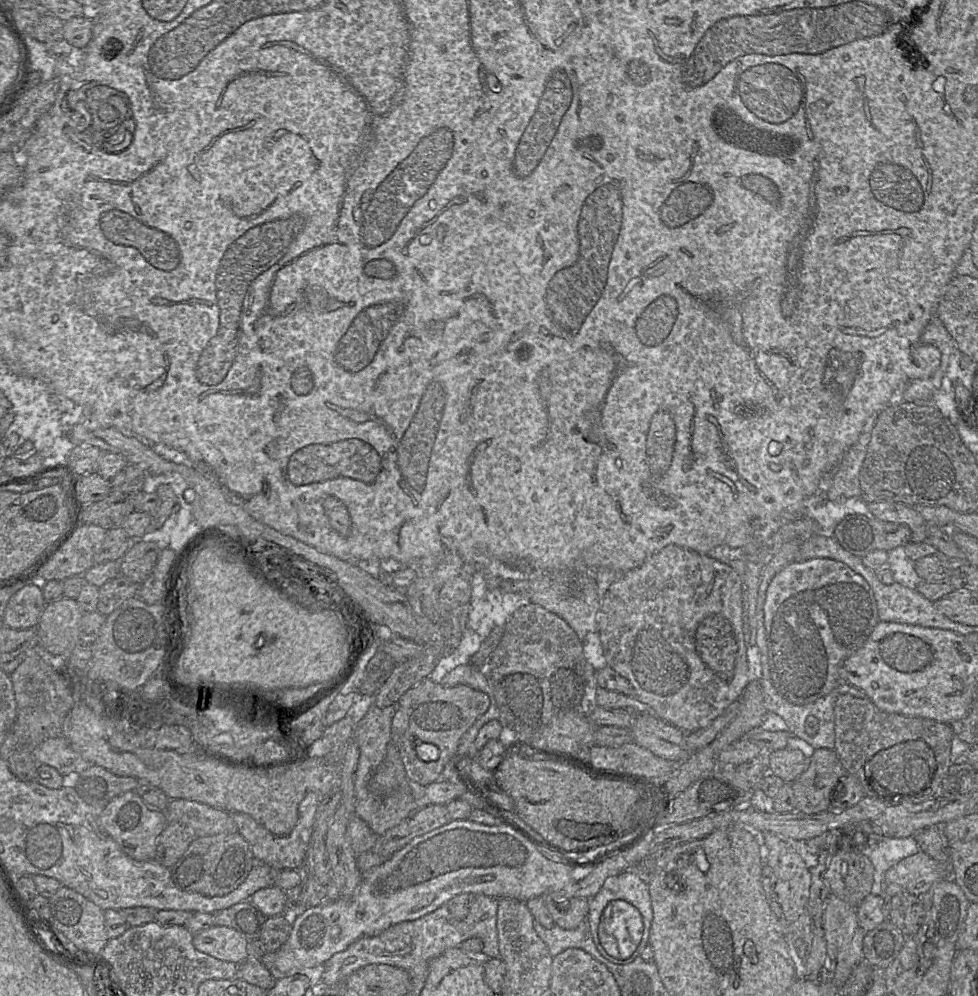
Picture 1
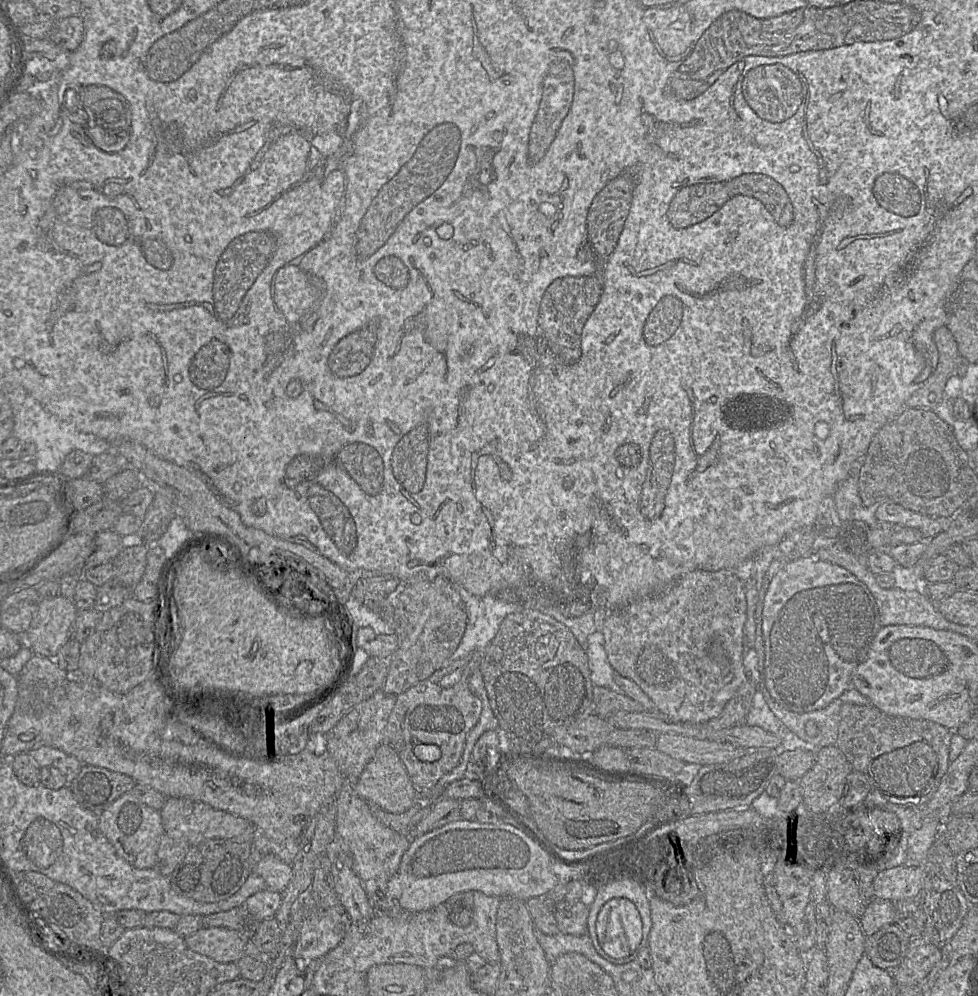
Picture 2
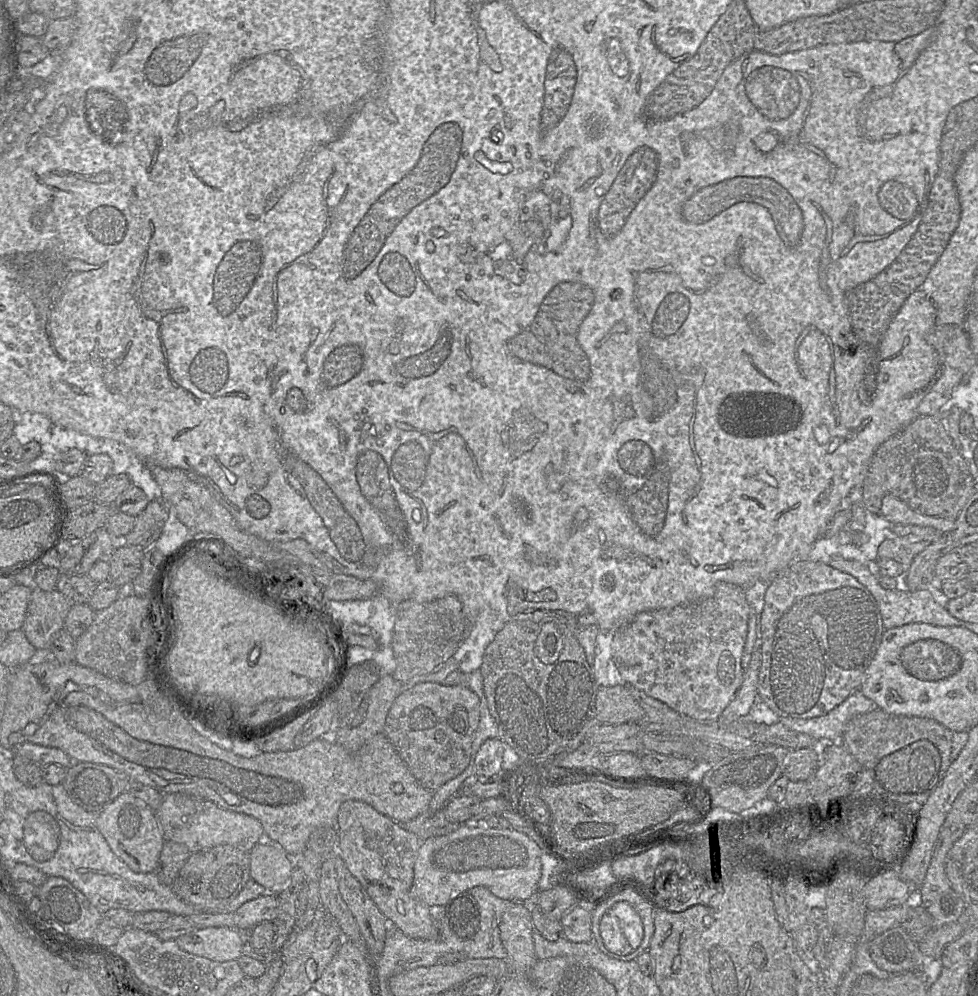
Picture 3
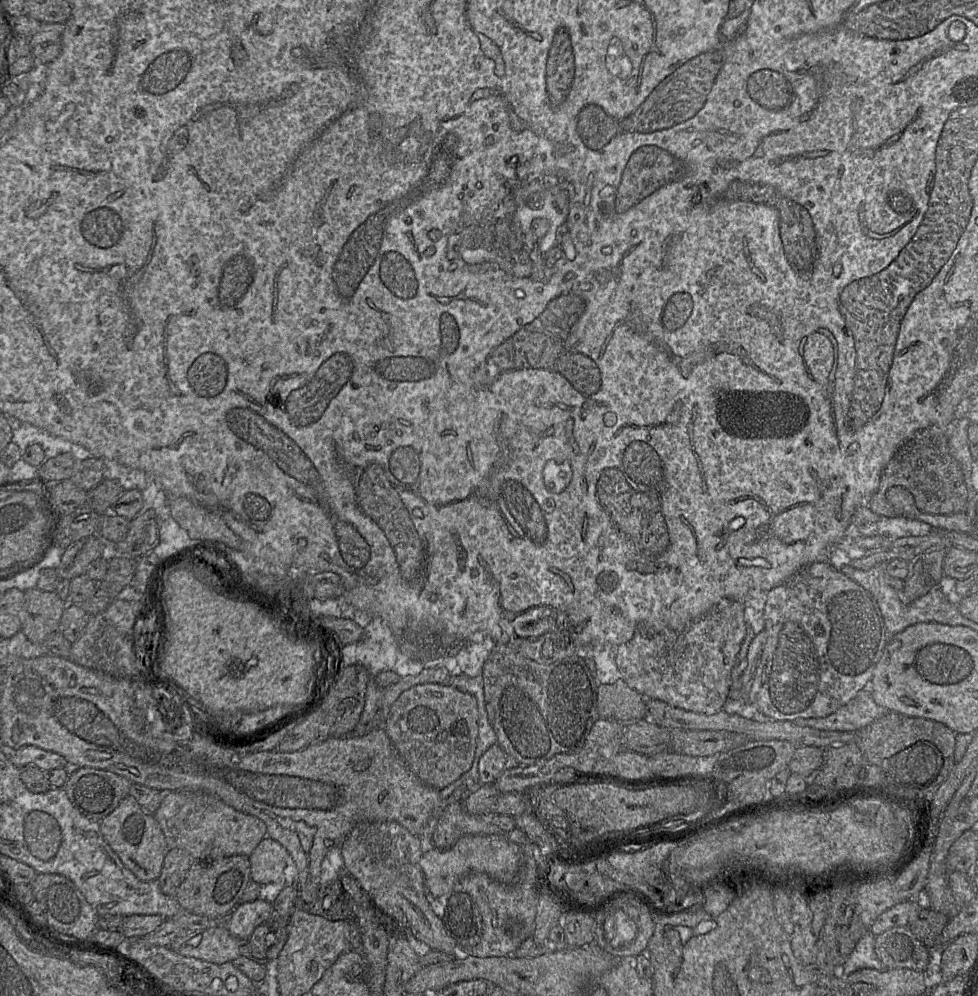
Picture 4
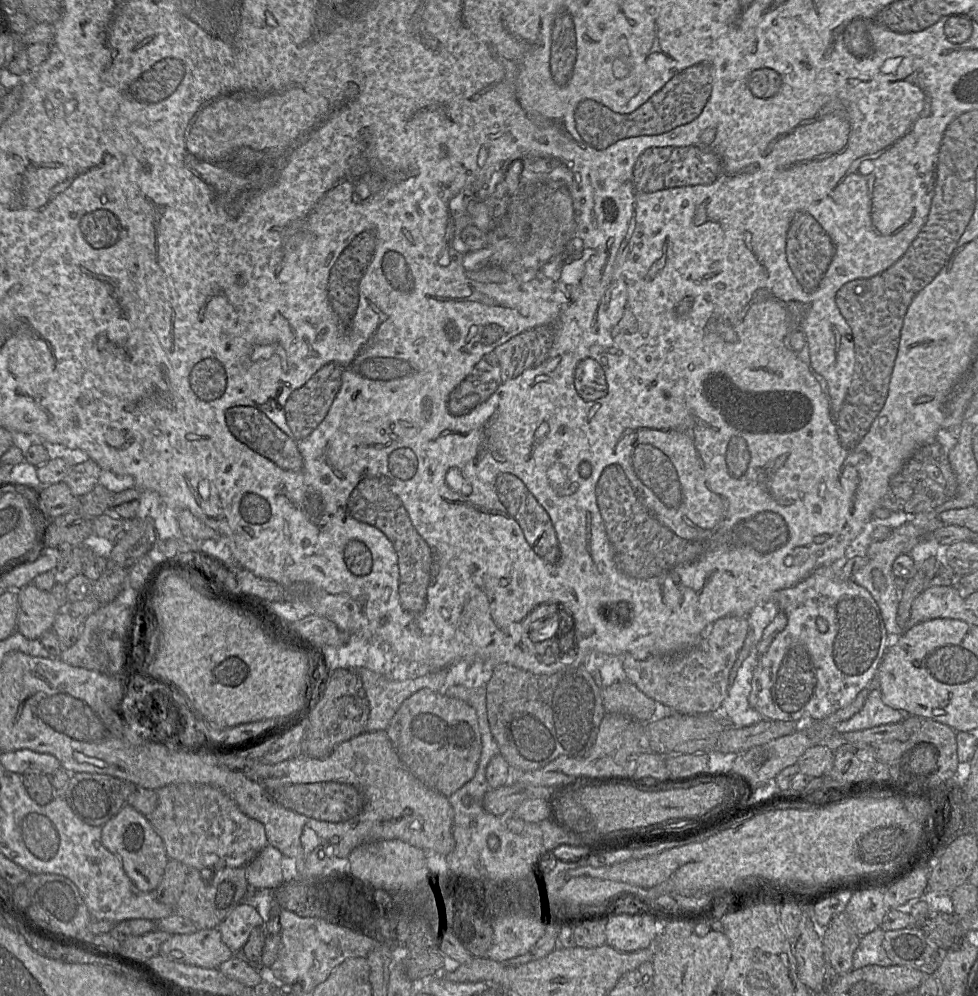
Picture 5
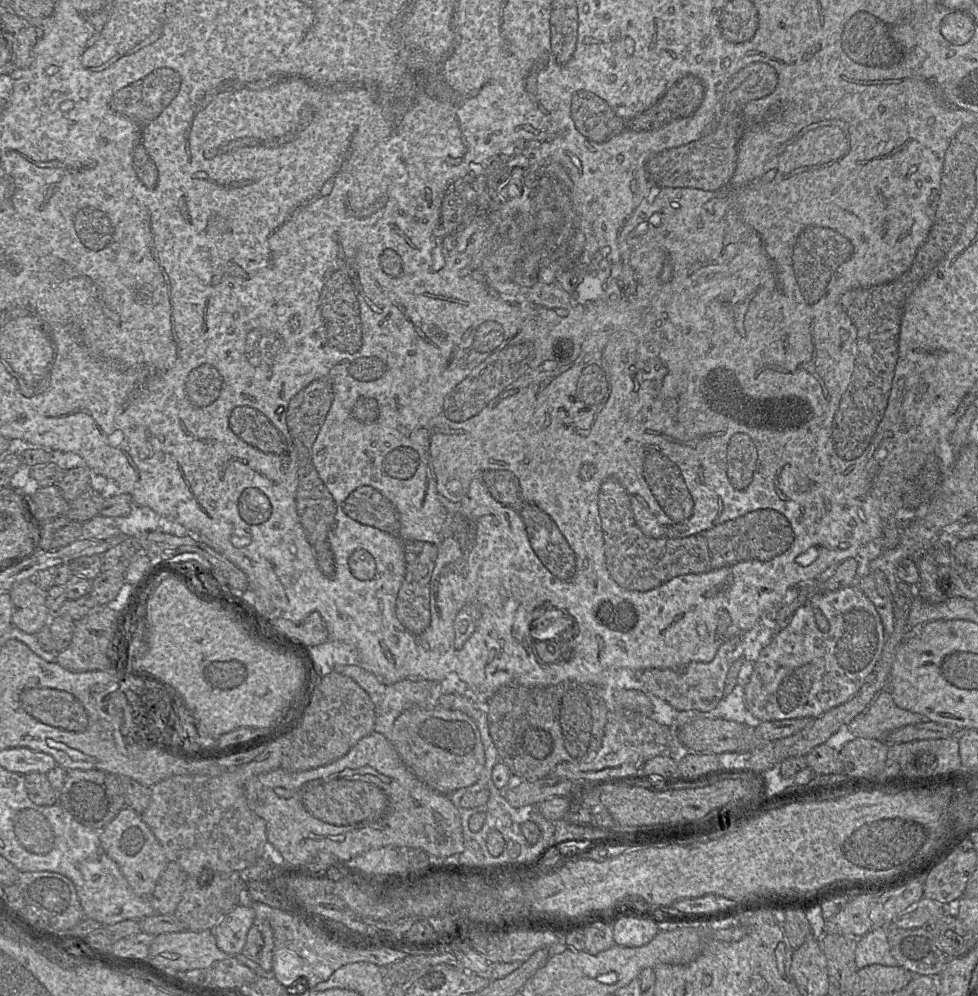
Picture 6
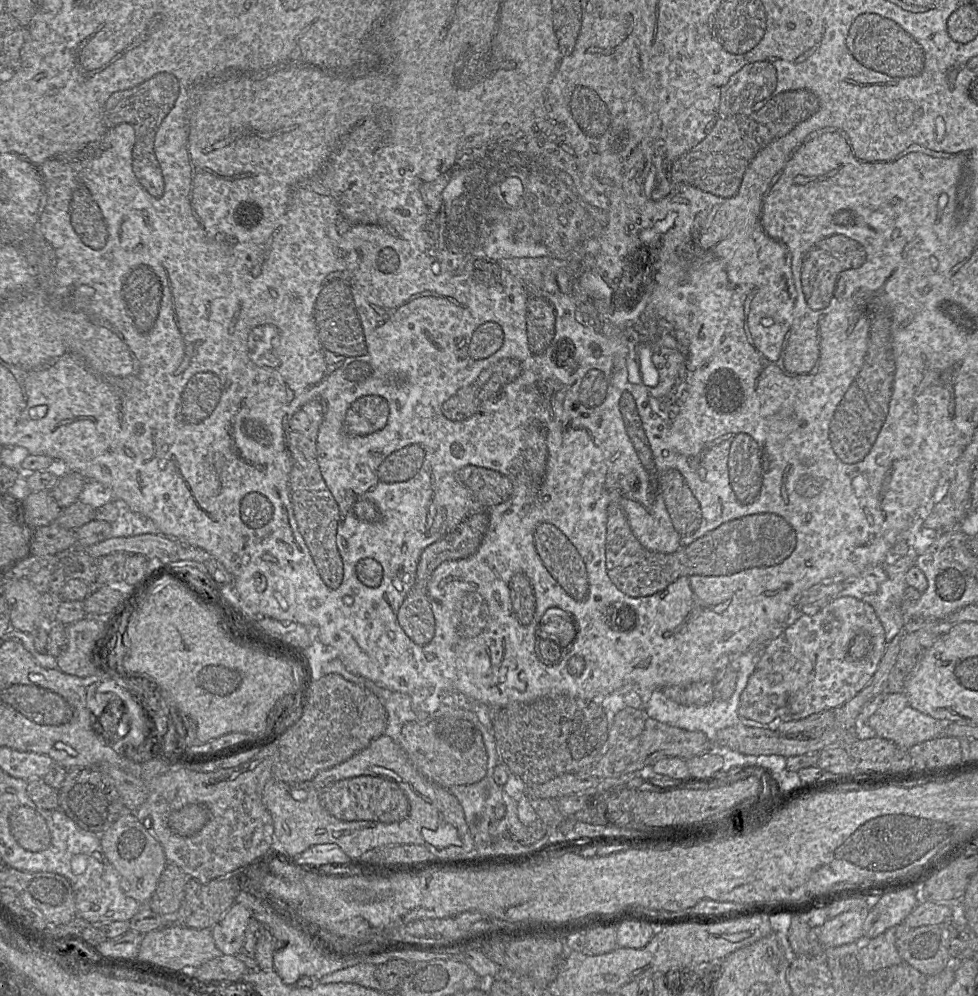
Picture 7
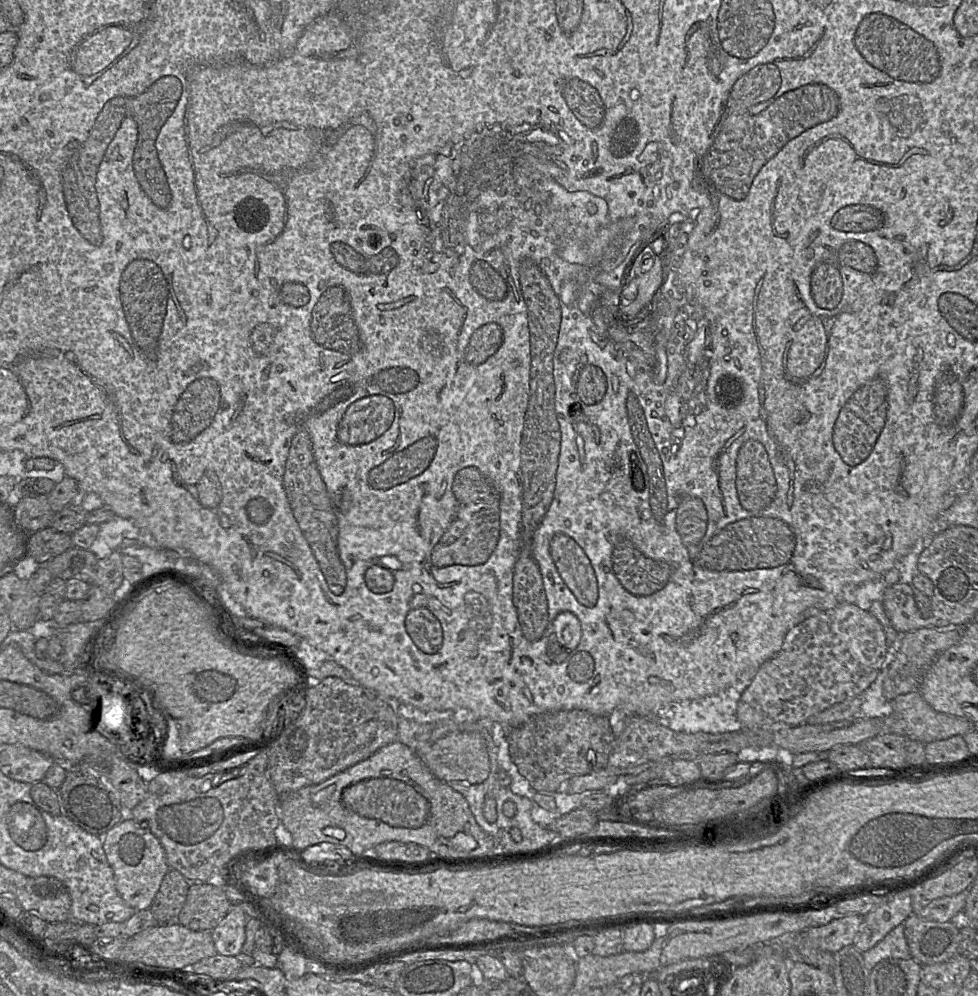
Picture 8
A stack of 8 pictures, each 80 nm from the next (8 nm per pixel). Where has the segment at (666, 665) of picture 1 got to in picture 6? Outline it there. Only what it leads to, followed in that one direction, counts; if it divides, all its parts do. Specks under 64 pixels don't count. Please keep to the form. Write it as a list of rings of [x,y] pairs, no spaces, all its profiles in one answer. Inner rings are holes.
[[[732,638],[722,643],[710,662],[691,662],[680,669],[648,668],[635,673],[649,693],[673,708],[679,711],[709,712],[723,698],[726,675],[733,663],[733,652],[741,641],[742,638]]]

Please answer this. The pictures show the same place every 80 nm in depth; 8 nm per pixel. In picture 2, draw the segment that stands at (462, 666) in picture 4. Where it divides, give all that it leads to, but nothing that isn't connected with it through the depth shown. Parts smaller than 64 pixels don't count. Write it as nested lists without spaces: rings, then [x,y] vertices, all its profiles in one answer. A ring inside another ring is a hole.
[[[463,590],[460,593],[467,610],[467,626],[457,649],[444,661],[442,667],[472,655],[477,650],[486,649],[497,635],[505,617],[524,608],[493,596],[478,597]]]

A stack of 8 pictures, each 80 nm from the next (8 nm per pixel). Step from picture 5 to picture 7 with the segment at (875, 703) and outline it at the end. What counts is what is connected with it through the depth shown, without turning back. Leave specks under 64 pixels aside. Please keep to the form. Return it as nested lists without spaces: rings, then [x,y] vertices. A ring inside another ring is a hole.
[[[903,692],[884,694],[880,706],[867,721],[867,725],[873,730],[873,737],[890,741],[896,745],[897,749],[909,749],[924,741],[944,737],[946,723],[951,722],[932,718],[912,708]]]

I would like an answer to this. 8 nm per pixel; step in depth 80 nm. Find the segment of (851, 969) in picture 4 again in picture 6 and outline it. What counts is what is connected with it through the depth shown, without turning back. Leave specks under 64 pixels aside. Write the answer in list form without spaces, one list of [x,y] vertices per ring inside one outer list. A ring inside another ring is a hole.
[[[874,927],[865,936],[858,938],[855,961],[858,969],[868,965],[898,966],[890,951],[889,930],[887,927]]]

